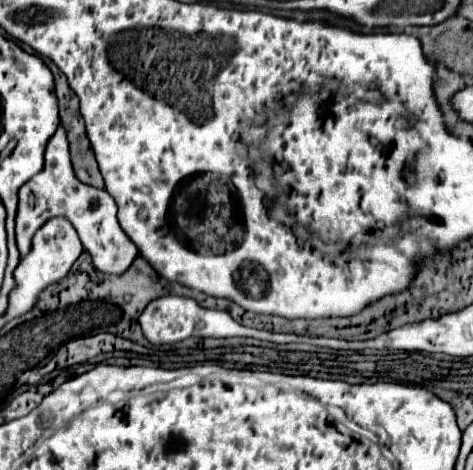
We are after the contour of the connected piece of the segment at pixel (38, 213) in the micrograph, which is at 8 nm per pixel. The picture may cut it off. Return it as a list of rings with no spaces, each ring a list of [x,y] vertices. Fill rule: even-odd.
[[[59,127],[53,133],[53,137],[49,139],[49,143],[47,143],[47,149],[45,149],[45,167],[41,169],[41,173],[37,173],[33,179],[29,179],[29,183],[25,183],[21,187],[21,191],[19,191],[19,205],[17,207],[19,207],[19,213],[17,213],[17,247],[19,247],[21,255],[27,255],[35,231],[47,219],[51,219],[53,215],[71,215],[71,223],[77,229],[84,250],[89,251],[93,265],[101,273],[109,273],[109,271],[121,271],[123,273],[133,263],[133,259],[139,255],[139,251],[133,245],[133,241],[123,233],[123,229],[117,223],[117,203],[109,195],[109,191],[83,185],[73,175],[73,167],[71,167],[71,159],[69,159],[69,141],[65,139],[65,129],[63,127]]]

